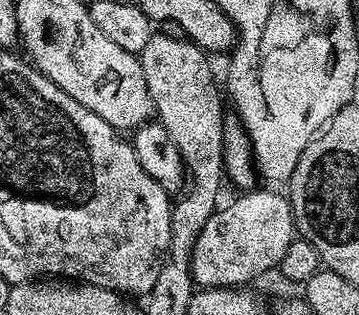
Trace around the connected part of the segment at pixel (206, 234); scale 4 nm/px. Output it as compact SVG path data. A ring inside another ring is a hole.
M249 189L234 203L218 206L213 216L203 225L195 241L193 259L189 270L193 273L194 284L198 288L211 287L244 288L252 279L265 275L281 262L295 238L293 206L284 194L276 195L276 190Z

